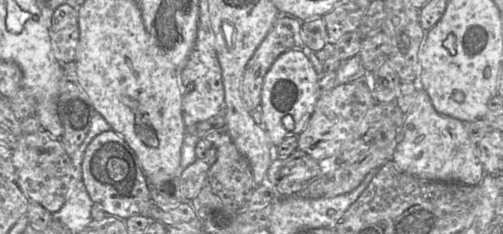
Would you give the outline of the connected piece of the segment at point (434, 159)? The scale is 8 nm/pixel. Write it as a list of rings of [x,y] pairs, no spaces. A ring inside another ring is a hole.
[[[424,89],[419,90],[412,109],[405,115],[403,139],[395,148],[392,161],[403,172],[430,182],[479,185],[486,174],[465,123],[438,113]]]

